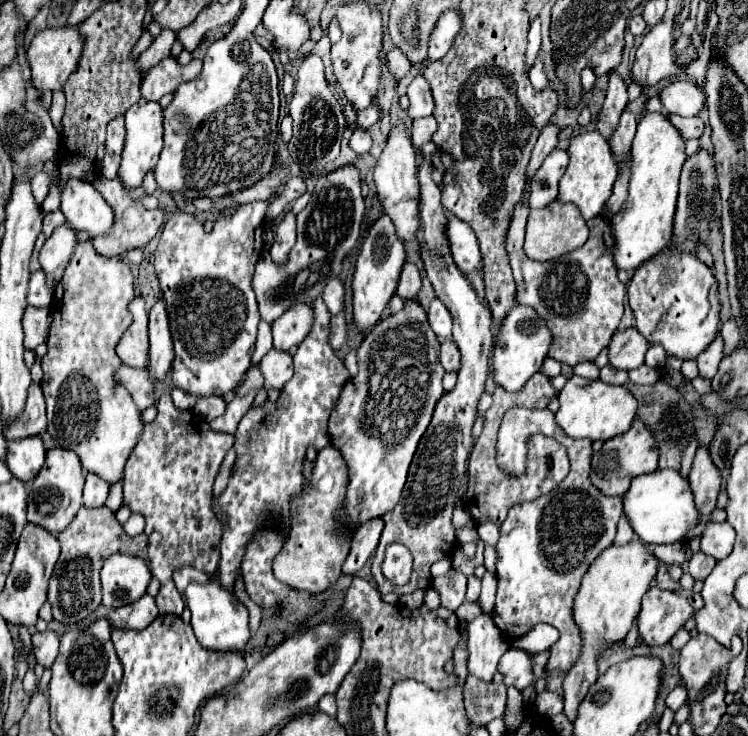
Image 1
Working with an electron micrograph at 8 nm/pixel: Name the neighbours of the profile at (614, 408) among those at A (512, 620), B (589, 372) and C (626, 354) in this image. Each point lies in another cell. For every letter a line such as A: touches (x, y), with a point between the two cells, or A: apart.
A: touches (567, 434)
B: touches (585, 377)
C: apart

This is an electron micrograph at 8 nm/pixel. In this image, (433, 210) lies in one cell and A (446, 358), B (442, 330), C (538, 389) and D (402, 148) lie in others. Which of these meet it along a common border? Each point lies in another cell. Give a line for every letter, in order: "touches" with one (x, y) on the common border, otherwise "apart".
A: touches (459, 353)
B: touches (449, 314)
C: touches (468, 460)
D: touches (419, 204)

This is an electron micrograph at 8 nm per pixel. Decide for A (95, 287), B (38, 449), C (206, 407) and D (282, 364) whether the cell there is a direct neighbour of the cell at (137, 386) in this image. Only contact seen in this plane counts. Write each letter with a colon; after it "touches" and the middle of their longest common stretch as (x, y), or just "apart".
A: touches (125, 389)
B: apart
C: apart
D: apart

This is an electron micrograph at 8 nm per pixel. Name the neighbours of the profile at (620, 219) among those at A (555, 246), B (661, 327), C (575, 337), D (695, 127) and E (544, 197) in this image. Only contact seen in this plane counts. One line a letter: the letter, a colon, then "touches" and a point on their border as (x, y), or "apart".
A: apart
B: touches (648, 258)
C: touches (613, 246)
D: touches (675, 127)
E: apart

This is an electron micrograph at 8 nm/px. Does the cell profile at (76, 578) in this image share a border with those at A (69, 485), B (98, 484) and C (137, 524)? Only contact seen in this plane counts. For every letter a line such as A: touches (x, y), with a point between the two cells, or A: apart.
A: touches (70, 522)
B: touches (93, 508)
C: touches (128, 534)

